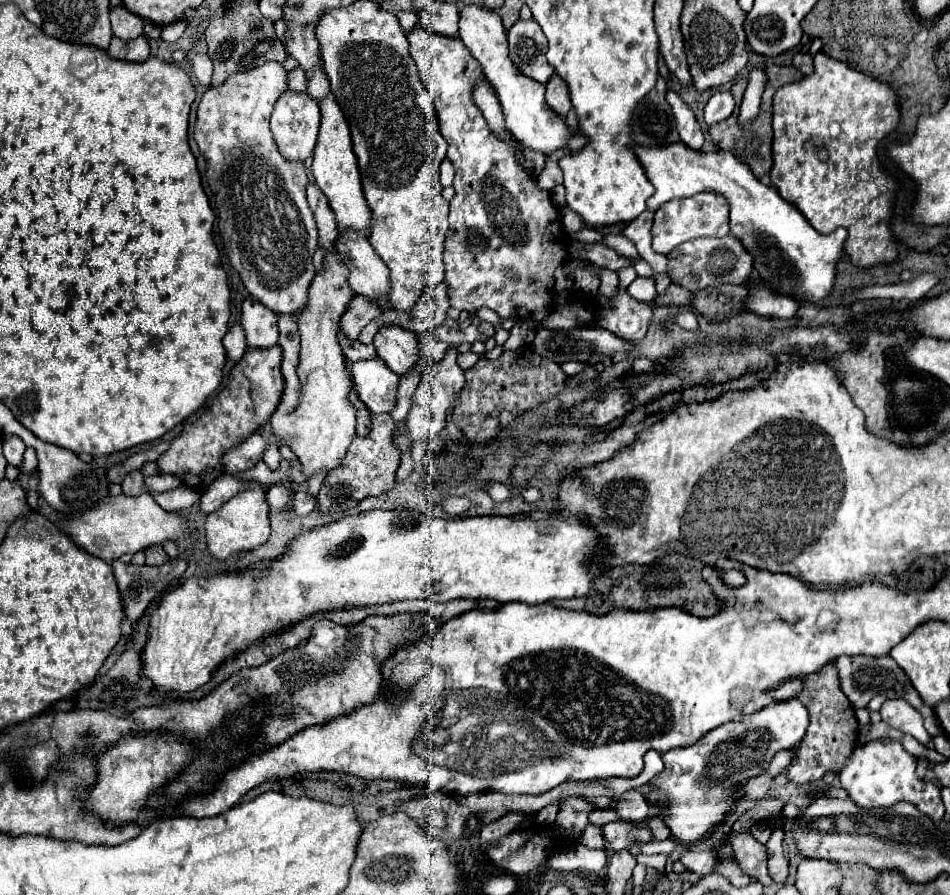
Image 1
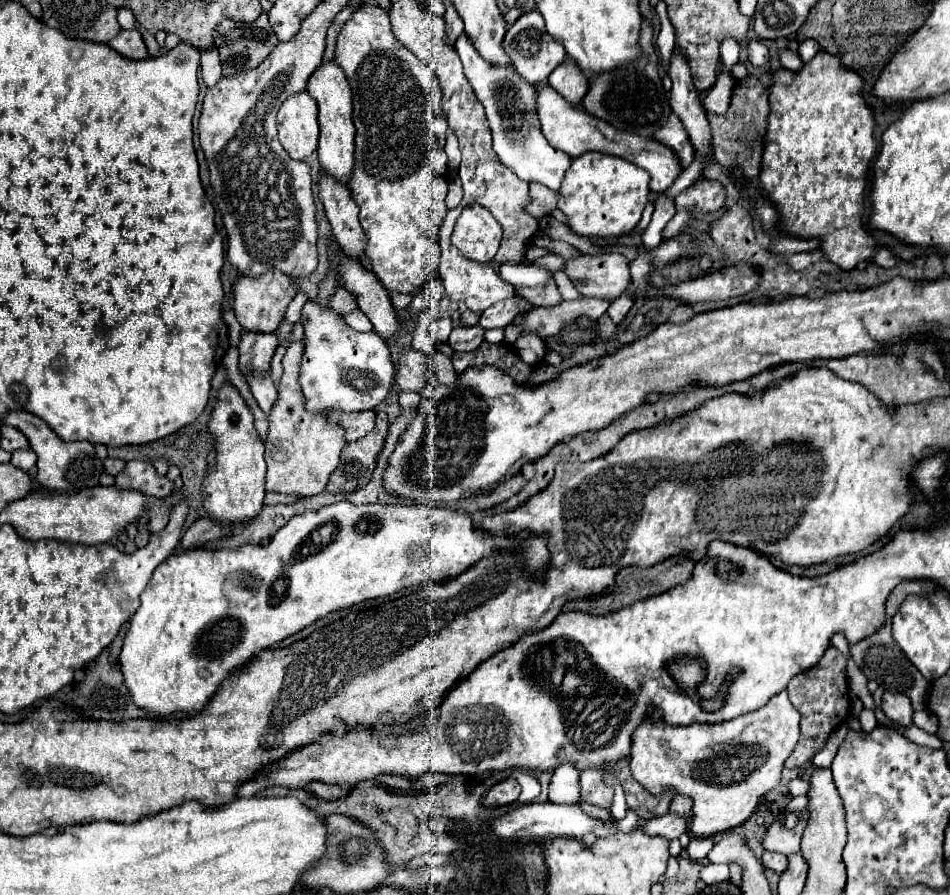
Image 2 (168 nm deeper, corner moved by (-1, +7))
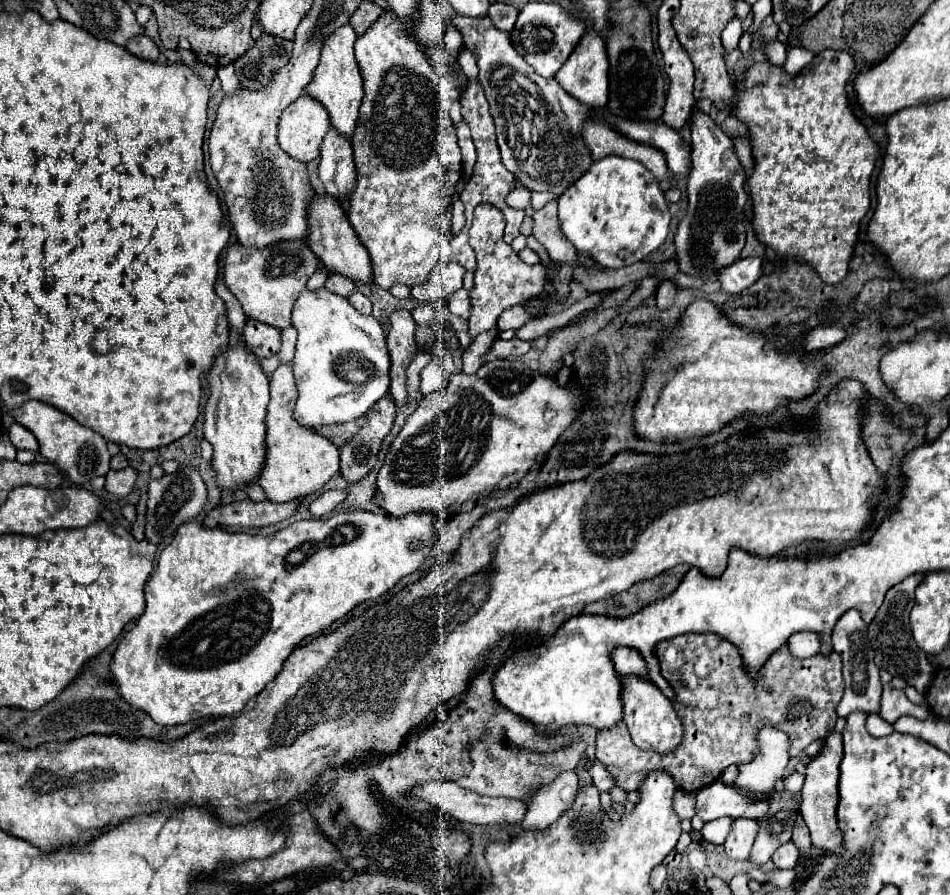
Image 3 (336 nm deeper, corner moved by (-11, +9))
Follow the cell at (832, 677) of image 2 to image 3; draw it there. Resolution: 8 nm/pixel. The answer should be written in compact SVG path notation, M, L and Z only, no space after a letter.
M686 633L678 635L666 641L660 641L654 647L654 655L660 661L660 673L670 683L674 691L674 711L684 723L684 739L680 749L668 755L650 753L638 749L630 733L626 729L626 723L618 723L610 729L600 729L596 735L596 757L608 767L608 771L616 777L618 785L624 791L636 791L648 771L652 769L666 769L674 779L676 785L684 791L700 791L702 787L718 781L722 771L730 765L746 763L752 757L758 755L758 731L762 727L774 727L790 737L790 757L798 757L806 745L810 745L816 739L822 739L828 735L828 731L834 727L838 715L836 705L842 699L844 693L844 681L842 681L842 659L836 651L830 655L814 655L808 659L796 659L786 653L786 645L782 649L774 651L762 669L758 671L758 679L754 681L746 667L742 665L742 655L738 653L736 645L730 645L730 641L718 637L716 633Z

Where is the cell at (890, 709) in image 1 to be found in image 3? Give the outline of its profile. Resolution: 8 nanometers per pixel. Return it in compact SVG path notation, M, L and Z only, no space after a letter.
M884 685L878 715L880 715L884 721L894 723L894 721L900 719L902 715L910 715L910 717L916 717L916 719L926 719L926 717L930 715L930 711L928 711L928 707L924 707L924 705L912 703L902 689L892 689L890 685Z

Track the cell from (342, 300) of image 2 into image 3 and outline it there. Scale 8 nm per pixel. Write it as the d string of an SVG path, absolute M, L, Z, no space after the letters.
M330 273L328 279L326 279L326 285L324 285L324 287L326 287L328 291L332 291L332 293L342 295L342 297L348 297L350 293L356 291L354 281L348 279L348 277L342 277L340 273Z

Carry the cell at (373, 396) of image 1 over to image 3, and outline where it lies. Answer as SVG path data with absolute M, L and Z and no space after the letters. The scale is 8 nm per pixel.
M320 287L300 293L292 309L292 325L298 331L292 371L298 387L294 419L300 425L316 427L358 419L388 393L390 357L376 317L358 313L346 297Z

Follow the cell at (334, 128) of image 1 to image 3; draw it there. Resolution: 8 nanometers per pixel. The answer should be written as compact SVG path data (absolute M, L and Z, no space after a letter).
M342 25L342 27L334 29L334 33L326 39L326 45L322 47L320 61L318 61L318 67L314 69L312 81L310 81L310 85L306 85L306 93L326 107L326 111L330 113L332 125L348 139L352 137L352 133L356 129L358 109L360 109L360 101L364 95L360 69L354 59L354 51L352 51L354 41L356 41L356 33L350 25Z

